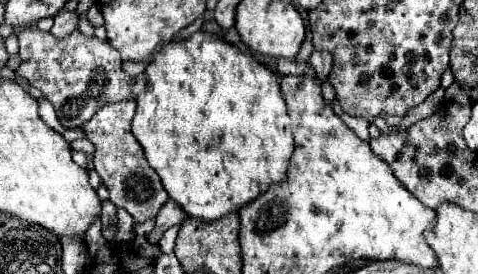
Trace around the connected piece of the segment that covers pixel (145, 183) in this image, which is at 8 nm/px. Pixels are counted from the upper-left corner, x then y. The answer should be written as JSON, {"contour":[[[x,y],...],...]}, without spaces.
{"contour":[[[120,101],[104,105],[86,125],[86,137],[94,143],[94,169],[100,175],[102,183],[110,191],[110,201],[116,207],[124,207],[132,217],[134,223],[142,223],[158,215],[162,205],[168,201],[168,193],[164,191],[158,173],[144,159],[144,151],[136,137],[130,131],[130,123],[136,111],[136,101]]]}

